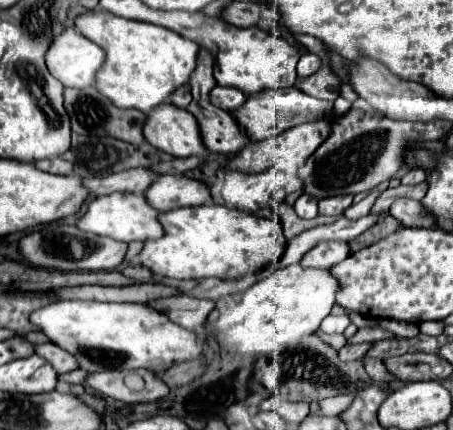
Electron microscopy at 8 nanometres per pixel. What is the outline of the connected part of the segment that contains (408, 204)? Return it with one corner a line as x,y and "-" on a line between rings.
399,198
397,202
393,202
389,214
393,218
397,218
399,222
403,222
405,226
421,226
421,228
435,228
433,216
429,216
423,206
415,200
409,198

